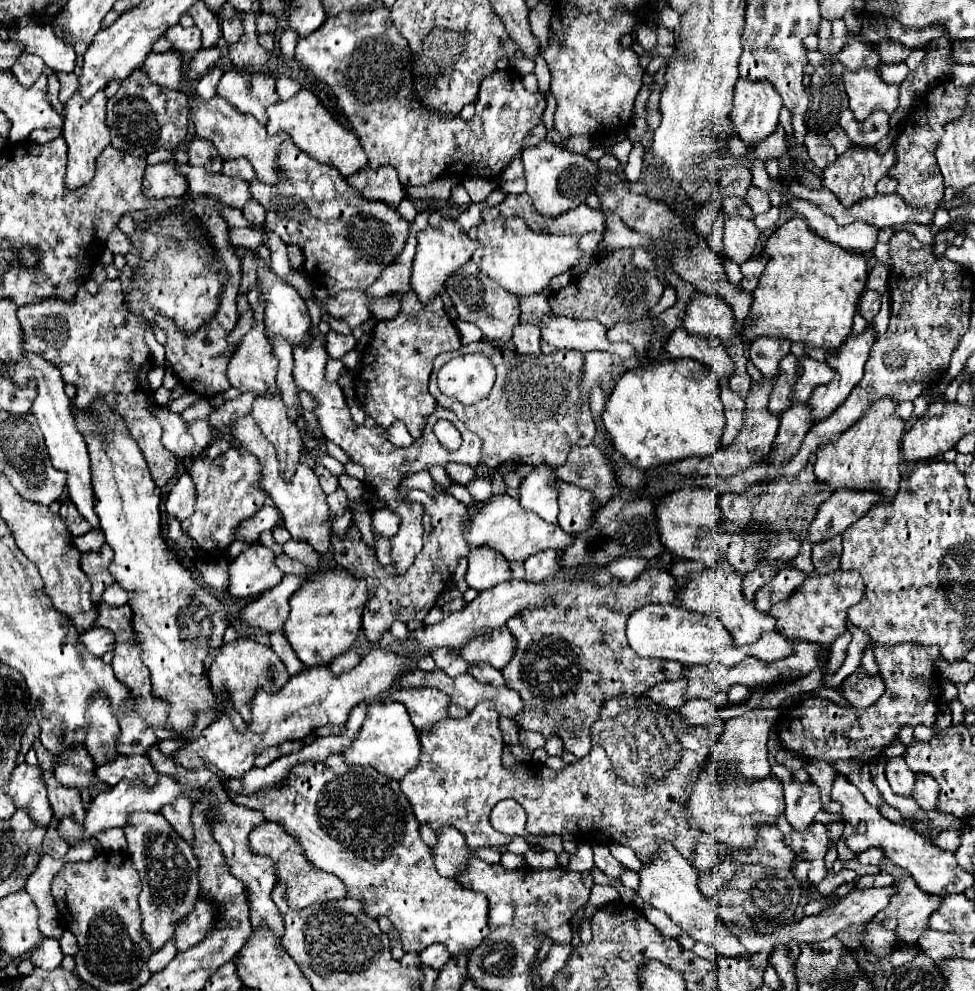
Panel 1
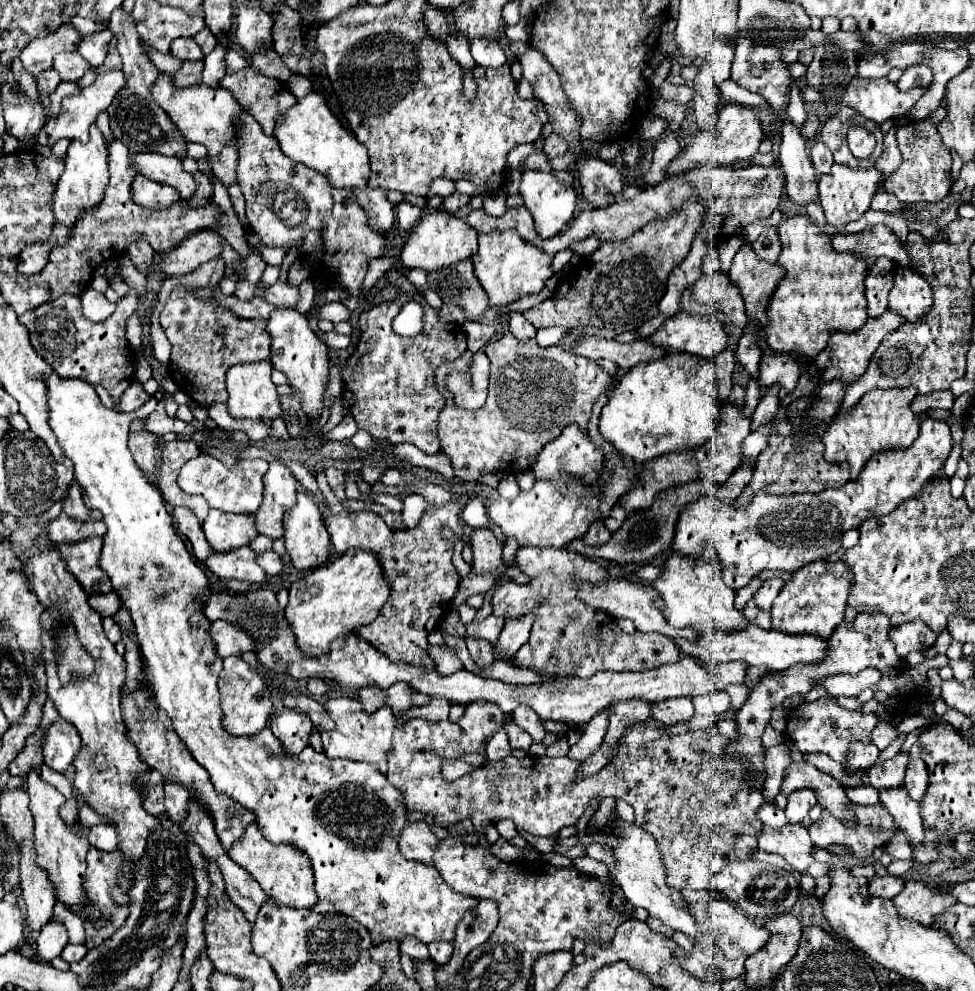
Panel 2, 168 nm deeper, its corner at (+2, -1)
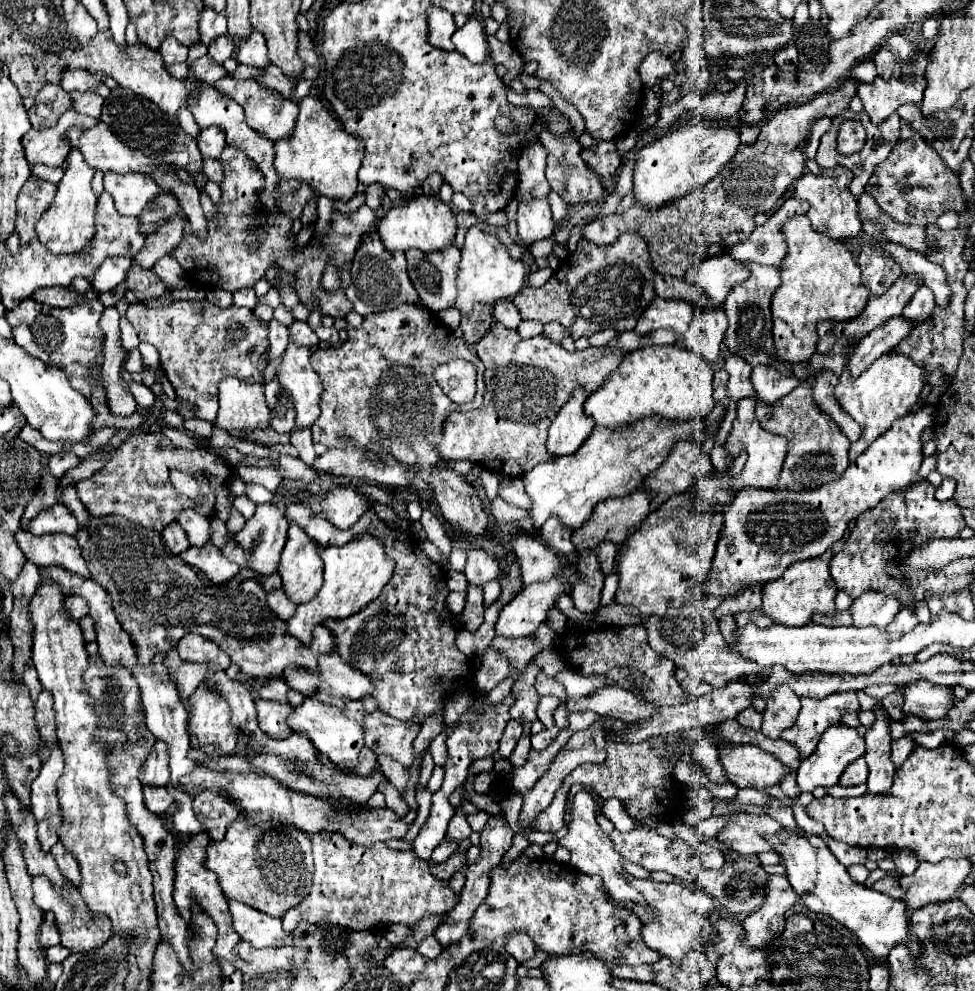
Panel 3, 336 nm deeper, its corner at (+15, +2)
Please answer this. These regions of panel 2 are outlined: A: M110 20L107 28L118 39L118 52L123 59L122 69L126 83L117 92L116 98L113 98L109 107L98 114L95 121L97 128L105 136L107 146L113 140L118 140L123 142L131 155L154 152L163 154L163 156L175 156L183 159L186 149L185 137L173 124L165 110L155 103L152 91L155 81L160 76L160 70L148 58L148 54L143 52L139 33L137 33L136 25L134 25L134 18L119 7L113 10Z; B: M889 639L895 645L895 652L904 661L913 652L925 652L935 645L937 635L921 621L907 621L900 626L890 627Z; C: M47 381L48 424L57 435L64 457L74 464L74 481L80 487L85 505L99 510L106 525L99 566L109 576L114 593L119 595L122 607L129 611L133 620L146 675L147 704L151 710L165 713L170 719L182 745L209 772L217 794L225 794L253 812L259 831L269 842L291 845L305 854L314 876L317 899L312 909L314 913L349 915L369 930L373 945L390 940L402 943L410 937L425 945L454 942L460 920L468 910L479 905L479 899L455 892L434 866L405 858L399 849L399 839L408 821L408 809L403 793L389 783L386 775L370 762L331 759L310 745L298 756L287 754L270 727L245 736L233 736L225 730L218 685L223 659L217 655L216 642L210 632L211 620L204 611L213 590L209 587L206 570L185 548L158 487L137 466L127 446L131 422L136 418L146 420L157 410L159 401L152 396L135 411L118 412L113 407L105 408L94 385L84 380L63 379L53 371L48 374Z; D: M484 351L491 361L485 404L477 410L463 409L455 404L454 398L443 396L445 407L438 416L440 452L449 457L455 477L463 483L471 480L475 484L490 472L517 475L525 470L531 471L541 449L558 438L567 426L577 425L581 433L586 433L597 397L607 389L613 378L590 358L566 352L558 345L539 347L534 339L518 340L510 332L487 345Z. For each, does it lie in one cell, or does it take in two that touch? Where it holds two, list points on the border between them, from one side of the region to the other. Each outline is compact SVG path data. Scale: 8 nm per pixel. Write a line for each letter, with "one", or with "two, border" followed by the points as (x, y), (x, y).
A: two, border (106, 108), (110, 118), (109, 128), (116, 139)
B: one
C: one
D: one

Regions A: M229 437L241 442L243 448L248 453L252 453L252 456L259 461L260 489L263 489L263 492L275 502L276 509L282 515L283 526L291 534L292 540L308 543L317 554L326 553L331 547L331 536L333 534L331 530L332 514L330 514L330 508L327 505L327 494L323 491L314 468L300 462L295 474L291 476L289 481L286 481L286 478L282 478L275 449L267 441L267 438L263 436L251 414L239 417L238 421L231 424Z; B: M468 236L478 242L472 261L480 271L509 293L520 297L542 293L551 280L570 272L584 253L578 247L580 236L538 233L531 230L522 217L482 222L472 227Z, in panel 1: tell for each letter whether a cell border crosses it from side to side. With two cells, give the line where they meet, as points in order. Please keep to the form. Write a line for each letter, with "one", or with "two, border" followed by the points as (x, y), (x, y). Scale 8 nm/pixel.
A: one
B: one

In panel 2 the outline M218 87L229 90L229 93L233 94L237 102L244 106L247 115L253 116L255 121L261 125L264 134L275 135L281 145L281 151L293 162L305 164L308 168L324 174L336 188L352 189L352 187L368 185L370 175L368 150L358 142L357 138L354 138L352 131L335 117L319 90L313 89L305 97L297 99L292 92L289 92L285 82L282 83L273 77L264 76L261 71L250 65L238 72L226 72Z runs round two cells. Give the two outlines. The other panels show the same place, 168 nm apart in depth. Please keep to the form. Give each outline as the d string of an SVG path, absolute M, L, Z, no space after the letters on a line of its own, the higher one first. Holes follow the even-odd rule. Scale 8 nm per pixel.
M250 65L238 72L226 72L218 87L229 90L237 102L244 106L247 115L253 116L255 121L261 125L261 129L266 135L274 135L278 115L283 114L290 106L294 106L295 101L298 100L292 92L289 92L285 82L282 83L273 77L264 76L261 71Z
M317 89L296 100L294 106L278 115L274 127L275 138L285 156L324 174L334 187L364 187L368 185L370 175L368 150L354 138L352 131L335 117L325 102L324 96Z

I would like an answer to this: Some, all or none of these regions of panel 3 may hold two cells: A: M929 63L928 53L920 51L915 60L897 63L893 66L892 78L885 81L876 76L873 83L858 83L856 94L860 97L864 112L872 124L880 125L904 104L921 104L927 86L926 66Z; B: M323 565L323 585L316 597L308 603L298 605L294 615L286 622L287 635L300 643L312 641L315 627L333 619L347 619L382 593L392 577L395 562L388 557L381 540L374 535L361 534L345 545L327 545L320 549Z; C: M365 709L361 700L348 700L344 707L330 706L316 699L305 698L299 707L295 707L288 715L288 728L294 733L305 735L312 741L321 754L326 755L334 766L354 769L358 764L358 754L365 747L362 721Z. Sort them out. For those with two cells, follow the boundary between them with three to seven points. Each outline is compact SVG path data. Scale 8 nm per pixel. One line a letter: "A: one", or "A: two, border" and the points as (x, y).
A: one
B: one
C: one

